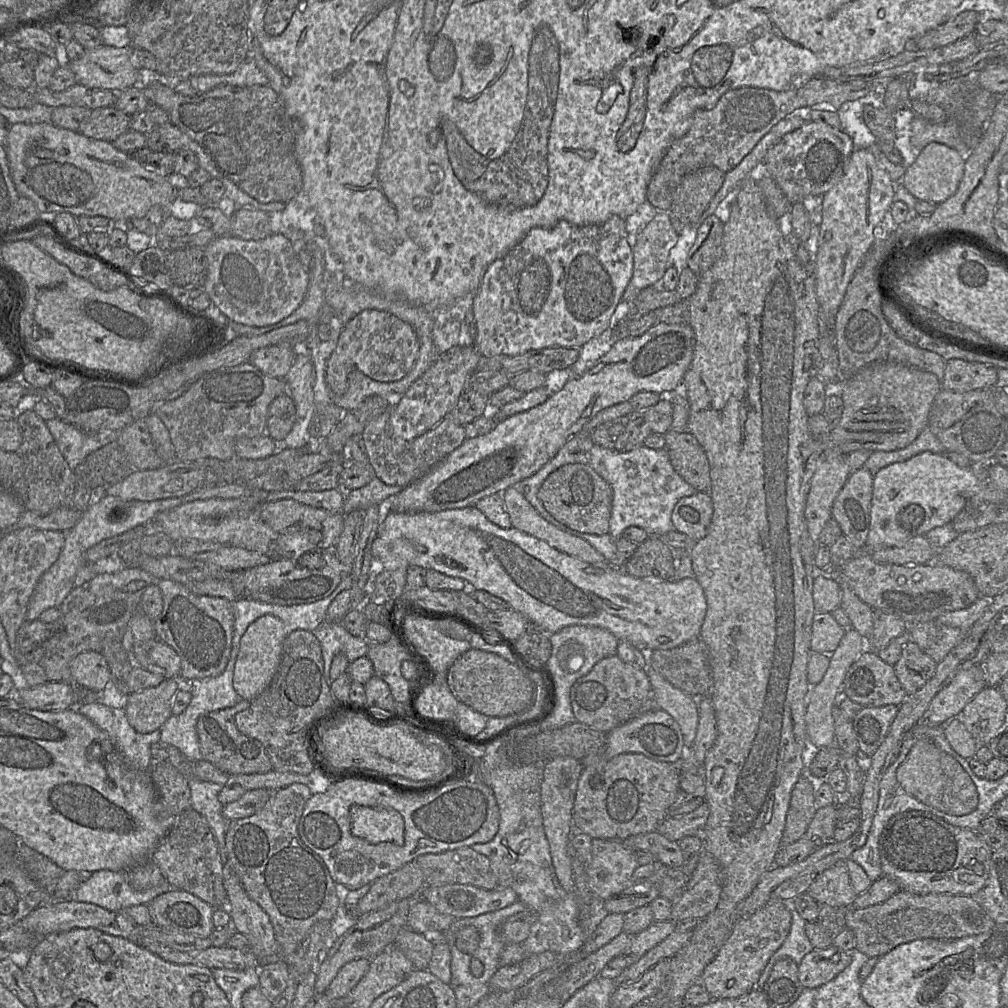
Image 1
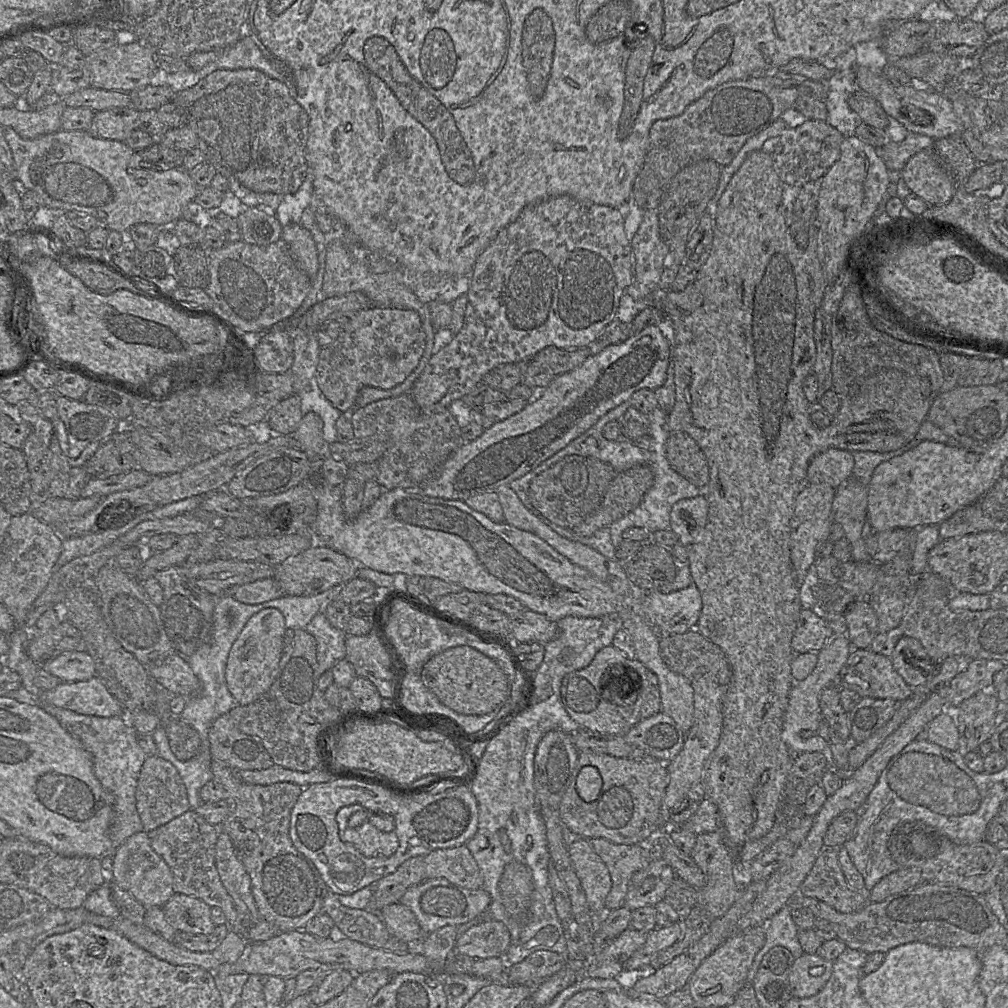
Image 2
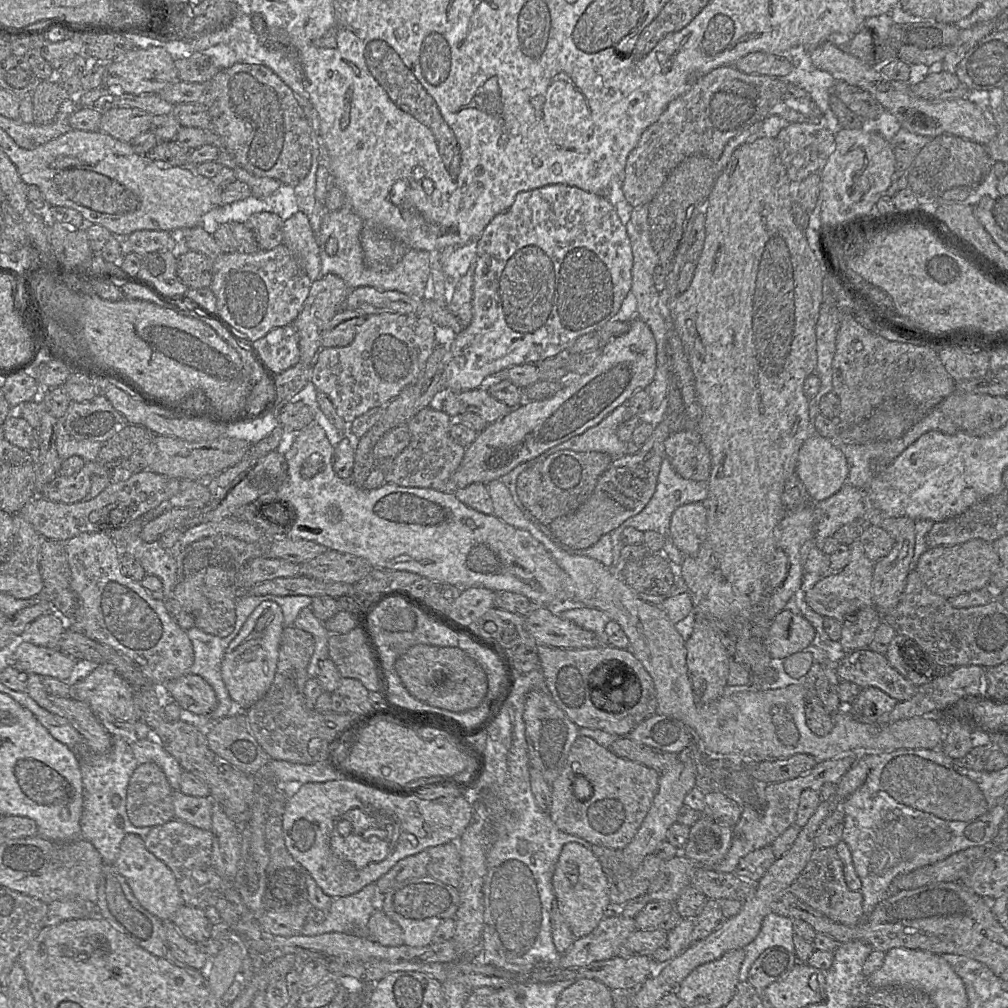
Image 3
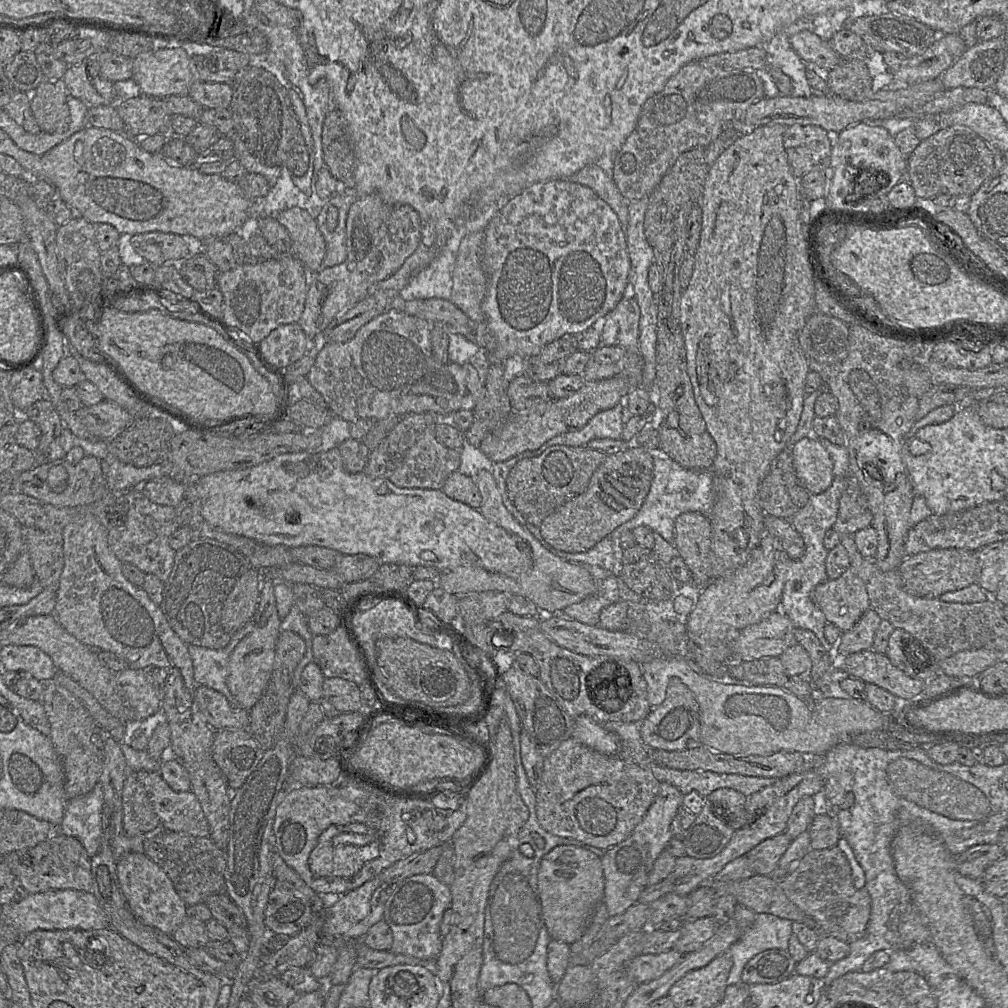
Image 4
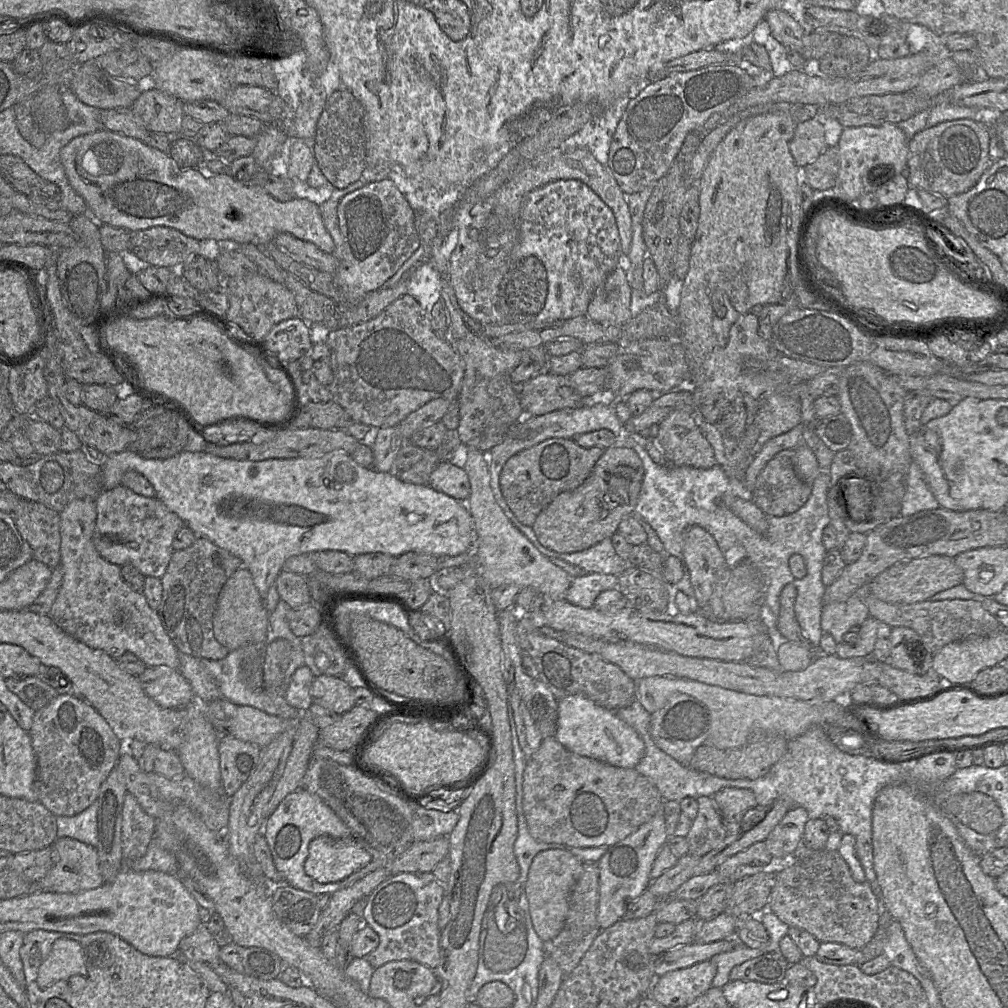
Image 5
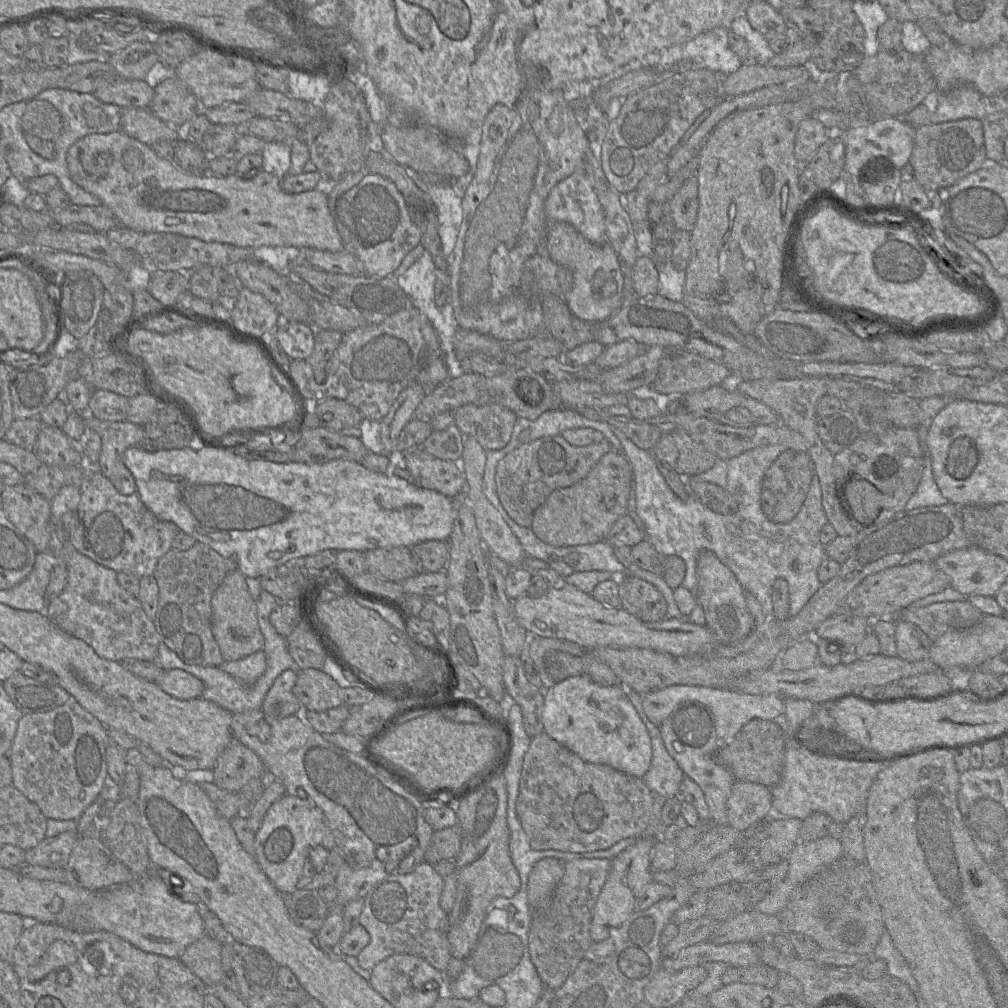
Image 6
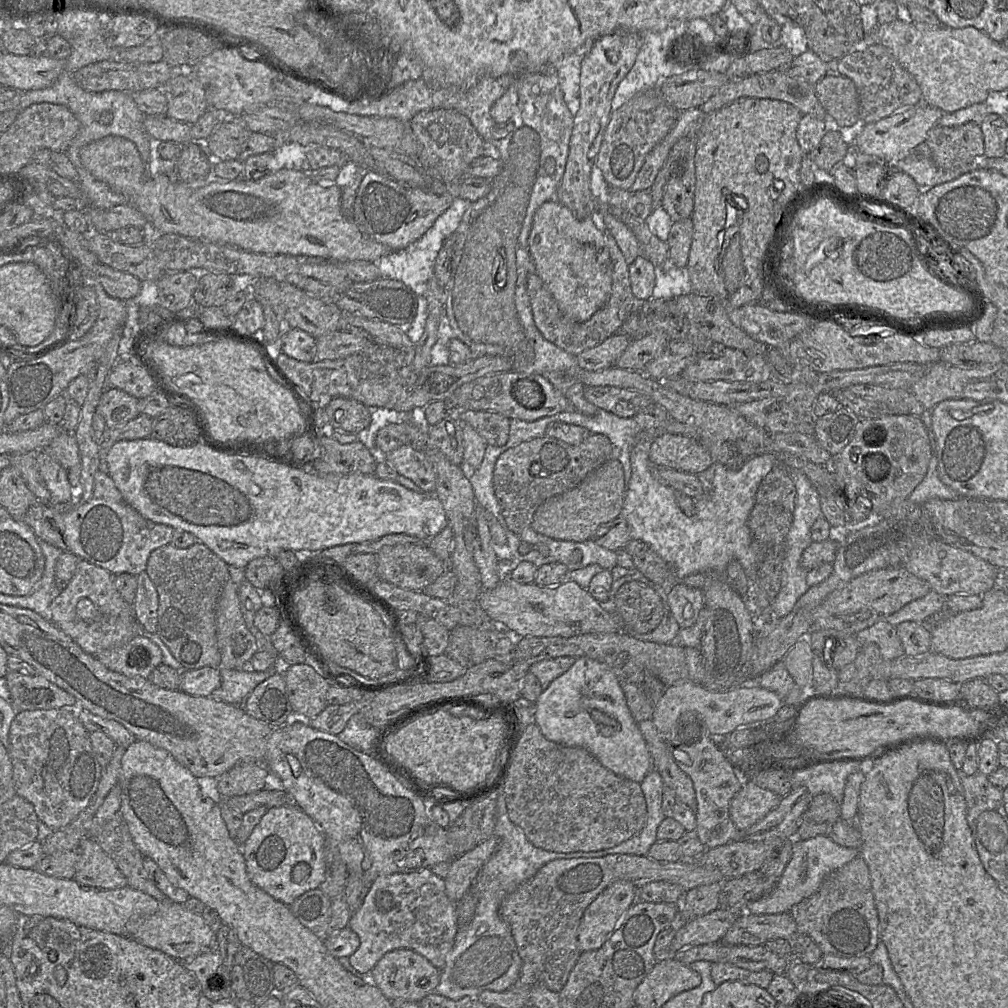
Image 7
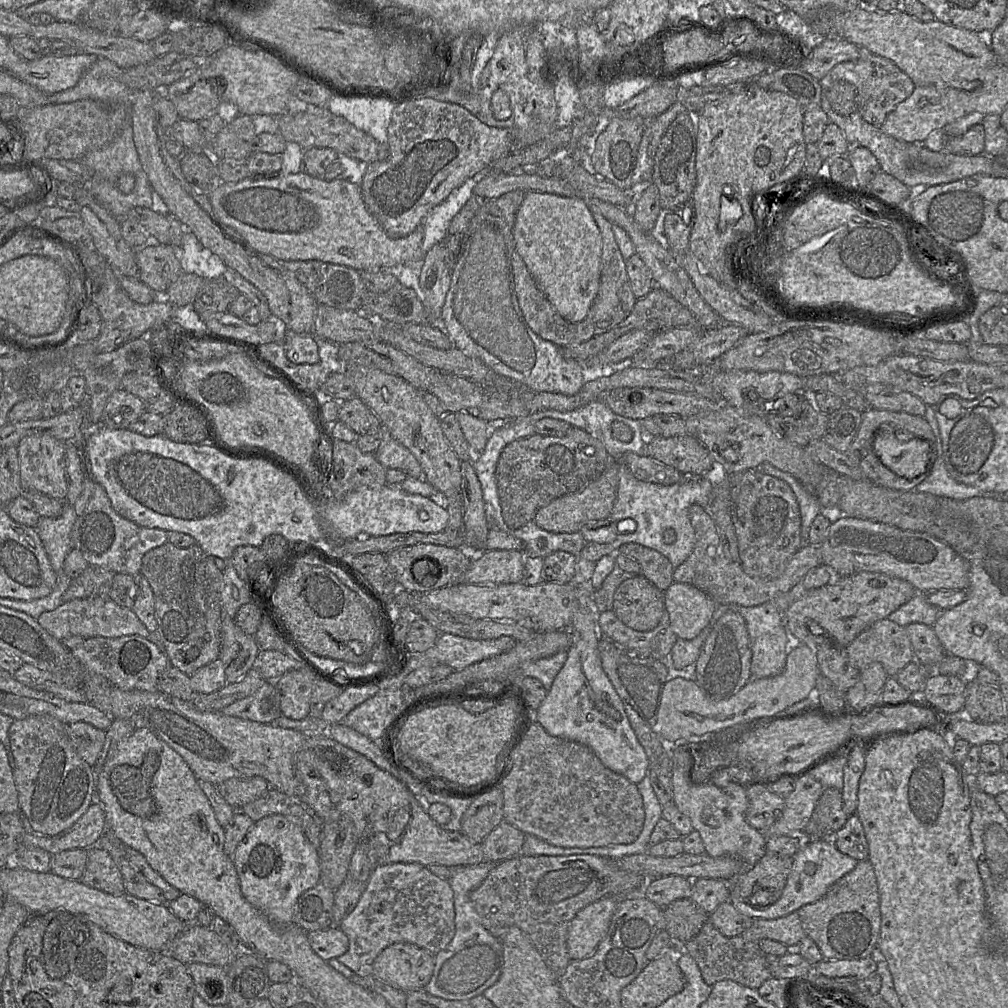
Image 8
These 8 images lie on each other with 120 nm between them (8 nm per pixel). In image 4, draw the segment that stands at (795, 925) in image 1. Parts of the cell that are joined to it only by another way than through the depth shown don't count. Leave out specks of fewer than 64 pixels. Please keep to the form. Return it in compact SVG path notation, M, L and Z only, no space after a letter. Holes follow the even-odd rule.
M756 914L752 926L743 928L739 940L729 948L733 965L727 986L741 982L744 966L757 954L769 949L787 950L792 935L792 922L772 914Z

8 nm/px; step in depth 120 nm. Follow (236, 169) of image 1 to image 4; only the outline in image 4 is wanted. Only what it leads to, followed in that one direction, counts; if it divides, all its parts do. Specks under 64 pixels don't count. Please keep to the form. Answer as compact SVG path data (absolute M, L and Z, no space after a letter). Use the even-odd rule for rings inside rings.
M257 65L240 70L230 85L233 89L229 107L234 120L232 133L244 141L249 153L260 163L287 168L295 176L304 175L309 166L309 154L288 89L272 73Z

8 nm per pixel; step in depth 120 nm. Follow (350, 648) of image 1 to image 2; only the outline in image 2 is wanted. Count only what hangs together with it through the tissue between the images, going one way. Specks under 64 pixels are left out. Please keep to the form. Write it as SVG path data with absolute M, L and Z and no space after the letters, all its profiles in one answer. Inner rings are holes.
M317 613L305 630L314 636L317 643L318 674L324 674L336 663L345 659L346 633L333 627L324 613Z

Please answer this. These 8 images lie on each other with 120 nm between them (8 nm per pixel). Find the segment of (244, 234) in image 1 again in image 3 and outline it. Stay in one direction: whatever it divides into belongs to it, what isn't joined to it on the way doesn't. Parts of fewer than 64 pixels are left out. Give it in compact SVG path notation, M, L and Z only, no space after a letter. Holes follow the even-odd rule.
M275 213L251 215L244 225L253 233L260 250L272 250L282 244L283 220Z

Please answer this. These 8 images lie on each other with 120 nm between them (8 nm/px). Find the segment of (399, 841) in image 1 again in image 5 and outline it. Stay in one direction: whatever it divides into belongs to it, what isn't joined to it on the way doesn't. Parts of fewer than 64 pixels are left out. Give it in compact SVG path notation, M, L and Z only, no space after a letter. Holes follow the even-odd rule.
M321 835L309 844L304 870L319 883L331 883L355 874L370 862L369 846Z

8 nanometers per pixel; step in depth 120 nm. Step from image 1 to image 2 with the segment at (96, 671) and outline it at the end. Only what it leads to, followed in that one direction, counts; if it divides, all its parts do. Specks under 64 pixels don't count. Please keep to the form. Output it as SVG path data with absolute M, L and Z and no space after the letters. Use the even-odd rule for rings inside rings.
M86 651L62 653L42 667L62 682L87 681L96 676L94 661Z

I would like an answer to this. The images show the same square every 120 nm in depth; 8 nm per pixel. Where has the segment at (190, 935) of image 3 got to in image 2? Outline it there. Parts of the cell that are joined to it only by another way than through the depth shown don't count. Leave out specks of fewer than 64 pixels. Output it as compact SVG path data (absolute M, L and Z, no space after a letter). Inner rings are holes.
M175 893L161 908L177 932L211 935L216 927L211 907L198 898Z

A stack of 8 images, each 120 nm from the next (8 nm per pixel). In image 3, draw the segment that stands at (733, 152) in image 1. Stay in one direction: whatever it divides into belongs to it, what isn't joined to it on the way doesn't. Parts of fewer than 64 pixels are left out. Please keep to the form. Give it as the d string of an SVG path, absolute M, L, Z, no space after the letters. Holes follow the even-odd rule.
M734 66L715 68L694 80L690 88L672 100L660 117L641 134L635 148L629 153L621 177L621 188L627 202L632 206L648 204L658 193L669 174L687 157L703 155L716 161L727 142L754 123L763 121L770 109L783 101L787 82L779 77L747 74Z

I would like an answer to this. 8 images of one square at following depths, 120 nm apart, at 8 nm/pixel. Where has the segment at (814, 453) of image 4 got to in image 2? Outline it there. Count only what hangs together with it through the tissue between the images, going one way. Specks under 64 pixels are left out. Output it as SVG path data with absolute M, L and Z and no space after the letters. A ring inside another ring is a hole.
M827 449L811 459L807 468L806 484L825 483L836 489L852 476L854 462L852 452Z

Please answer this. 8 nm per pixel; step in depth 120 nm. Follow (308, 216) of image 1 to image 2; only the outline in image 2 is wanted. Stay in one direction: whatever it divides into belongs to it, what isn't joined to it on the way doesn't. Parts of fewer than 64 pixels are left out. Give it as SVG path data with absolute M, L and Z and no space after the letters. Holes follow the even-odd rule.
M307 172L298 191L284 195L276 210L268 206L257 206L257 208L269 215L275 215L281 226L284 227L288 224L300 224L302 213L309 206L314 213L318 207L324 207L315 196L312 175Z

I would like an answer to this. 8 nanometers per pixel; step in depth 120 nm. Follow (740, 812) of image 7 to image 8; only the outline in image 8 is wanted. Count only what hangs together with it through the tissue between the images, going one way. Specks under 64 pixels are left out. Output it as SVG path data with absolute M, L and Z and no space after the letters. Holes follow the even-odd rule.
M765 784L747 787L748 807L745 812L747 823L754 829L766 832L781 816L785 799L768 789Z

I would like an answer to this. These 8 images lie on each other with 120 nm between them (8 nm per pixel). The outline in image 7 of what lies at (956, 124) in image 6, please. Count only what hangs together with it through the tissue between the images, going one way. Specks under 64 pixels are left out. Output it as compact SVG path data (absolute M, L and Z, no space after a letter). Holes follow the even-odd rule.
M968 122L958 127L936 125L927 135L932 161L942 169L951 169L984 155L980 125Z

